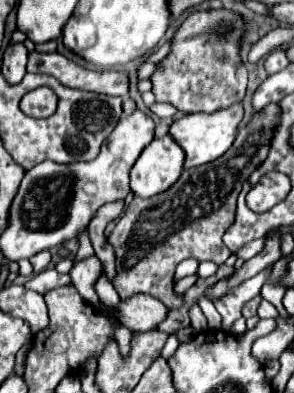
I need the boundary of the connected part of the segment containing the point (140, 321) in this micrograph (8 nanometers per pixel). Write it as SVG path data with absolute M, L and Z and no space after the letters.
M136 295L136 297L120 301L120 305L116 309L116 317L128 329L140 333L140 331L156 329L164 321L166 311L168 309L154 297Z

